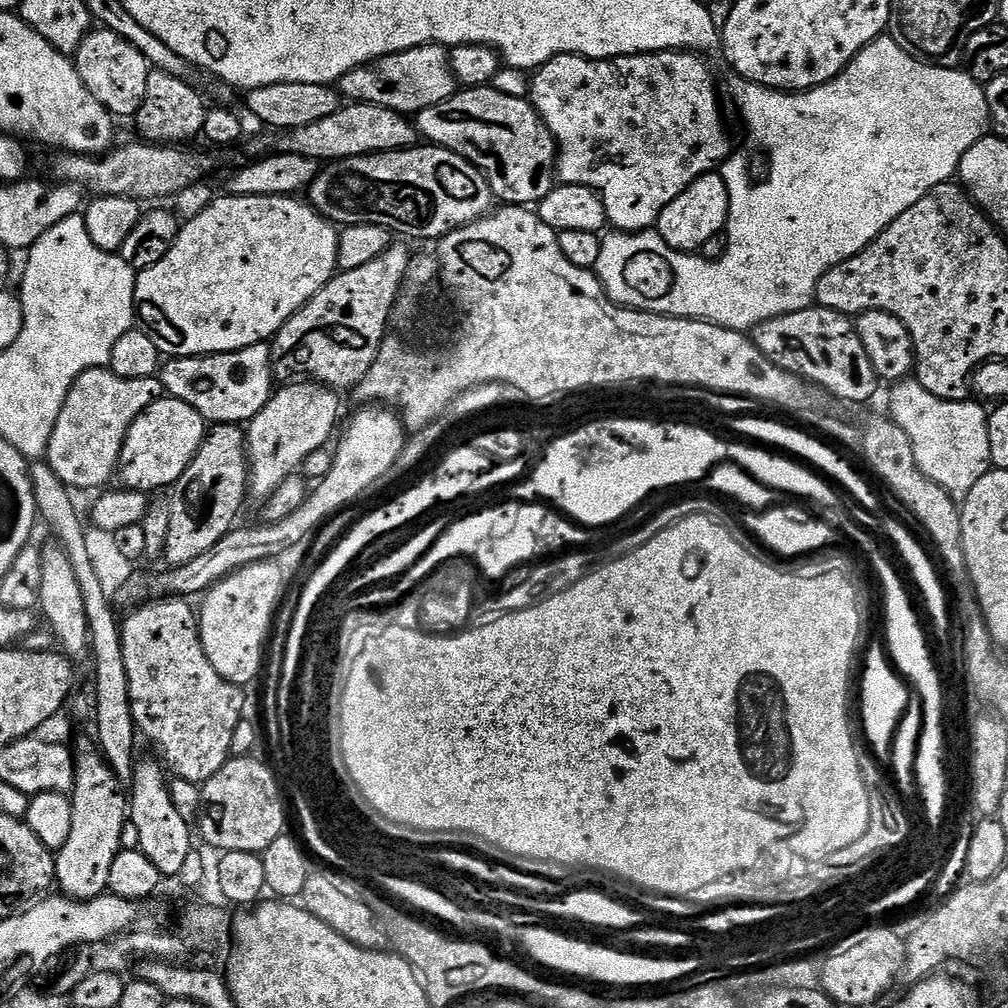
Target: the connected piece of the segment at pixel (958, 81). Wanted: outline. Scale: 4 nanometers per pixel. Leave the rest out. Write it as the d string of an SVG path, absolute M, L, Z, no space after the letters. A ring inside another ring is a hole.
M881 38L875 40L872 44L868 44L862 49L857 56L855 56L850 63L844 67L843 72L839 72L832 80L827 80L825 84L821 84L818 88L809 88L807 90L801 90L798 92L789 92L787 90L777 90L774 88L768 88L764 84L756 84L753 80L746 80L743 78L733 79L732 84L732 96L736 99L736 108L740 111L740 116L744 119L744 128L748 133L744 136L744 145L740 149L733 151L729 155L728 159L724 161L722 165L722 175L726 186L728 187L728 197L730 198L730 210L728 211L728 226L727 234L729 236L729 248L725 252L725 256L720 260L706 260L700 254L689 254L687 252L674 252L666 241L662 239L659 232L655 230L649 230L646 232L622 232L619 230L612 230L607 233L602 239L602 254L598 254L598 262L594 269L597 276L600 277L600 283L604 285L605 293L608 299L613 300L616 304L619 304L625 308L636 308L639 312L657 312L660 316L678 316L681 318L687 318L689 320L708 320L712 324L717 324L723 328L732 328L736 332L747 333L749 330L755 330L755 328L762 322L766 322L770 318L778 318L779 316L785 316L791 312L797 312L803 308L813 307L816 299L816 287L818 282L822 278L822 274L826 274L834 266L838 266L842 262L846 262L850 258L854 258L860 253L860 251L866 246L870 246L880 235L883 234L894 221L902 214L906 214L906 210L910 210L910 206L914 206L922 199L927 192L933 192L939 184L949 183L959 173L960 163L962 158L970 146L974 146L974 142L978 142L984 135L986 135L986 129L989 127L990 121L988 119L988 99L984 97L985 85L981 81L975 80L973 76L967 72L967 70L961 70L960 68L935 68L933 64L920 64L914 58L910 58L910 54L906 54L906 50L902 50L902 46L896 44L895 39Z

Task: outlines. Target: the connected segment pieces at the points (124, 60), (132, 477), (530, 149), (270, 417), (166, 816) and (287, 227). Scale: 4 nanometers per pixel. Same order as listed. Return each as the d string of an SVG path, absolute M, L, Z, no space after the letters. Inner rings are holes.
M97 27L89 31L87 38L80 43L79 50L74 53L74 63L86 90L90 90L90 94L94 94L98 102L102 102L107 112L116 118L135 117L146 98L150 65L137 48L126 42L126 38L118 38L118 34L108 28Z
M171 398L156 400L128 428L124 445L120 448L119 483L125 488L145 494L152 494L155 488L171 489L178 482L178 478L182 478L182 474L188 469L190 462L198 454L205 435L205 418L198 410L194 410L194 406Z
M494 86L460 90L446 102L415 113L414 123L429 145L448 148L483 172L493 197L503 205L537 205L556 186L556 140L525 97L502 94Z
M288 382L277 387L271 400L246 425L248 442L248 496L263 502L286 478L299 473L310 454L321 451L340 420L335 391L315 382Z
M141 763L135 769L130 791L130 821L138 830L138 842L140 843L138 850L146 854L146 858L150 858L154 866L158 866L161 877L176 878L194 848L194 842L192 842L194 828L186 818L182 818L182 814L178 814L168 789L169 777L165 769L159 763L157 764L142 765Z
M220 194L213 204L208 204L189 224L185 223L176 234L172 248L154 266L143 269L136 278L136 318L139 327L148 335L150 342L158 346L165 357L212 356L215 352L237 352L246 346L271 341L282 325L304 304L309 304L330 283L338 269L337 225L321 216L311 204L296 196L230 196Z

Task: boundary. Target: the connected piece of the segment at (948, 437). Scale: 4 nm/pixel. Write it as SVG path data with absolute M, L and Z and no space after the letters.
M915 378L895 381L891 388L887 411L891 420L904 431L906 438L910 438L918 470L922 470L930 482L938 482L938 486L942 486L952 500L964 501L970 490L978 486L978 478L985 476L993 467L988 429L989 409L984 409L985 405L980 402L972 404L971 399L938 398Z

